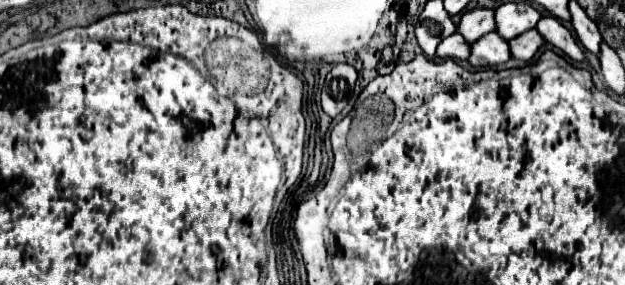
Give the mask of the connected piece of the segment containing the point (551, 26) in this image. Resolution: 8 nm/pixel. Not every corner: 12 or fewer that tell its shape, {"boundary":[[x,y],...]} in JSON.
{"boundary":[[544,17],[536,29],[548,43],[574,61],[584,59],[572,39],[558,19]]}

